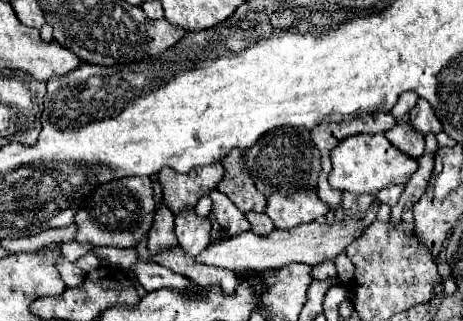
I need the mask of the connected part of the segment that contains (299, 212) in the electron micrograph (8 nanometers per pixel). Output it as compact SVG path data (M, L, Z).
M306 188L306 194L272 194L264 212L274 222L276 230L290 230L298 224L314 222L318 216L328 214L326 204L318 198L314 188Z

